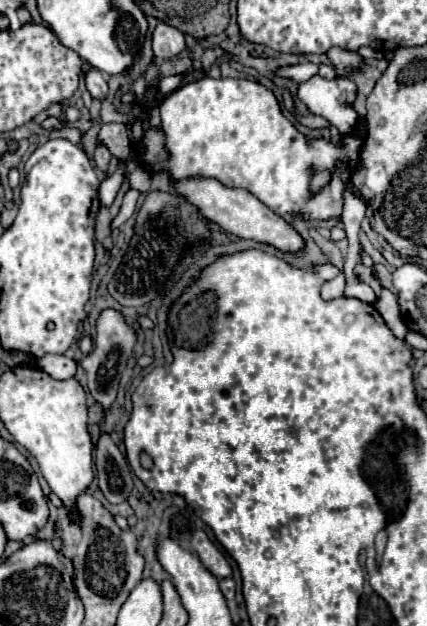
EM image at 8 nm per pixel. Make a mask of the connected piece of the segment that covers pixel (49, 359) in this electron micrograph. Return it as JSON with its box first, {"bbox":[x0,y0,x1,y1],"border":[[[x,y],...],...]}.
{"bbox":[37,354,77,380],"border":[[[45,354],[43,358],[37,360],[37,366],[41,370],[45,370],[47,374],[51,374],[57,380],[65,380],[65,378],[73,378],[75,370],[77,370],[77,362],[73,358],[67,356],[57,356],[57,354]]]}

